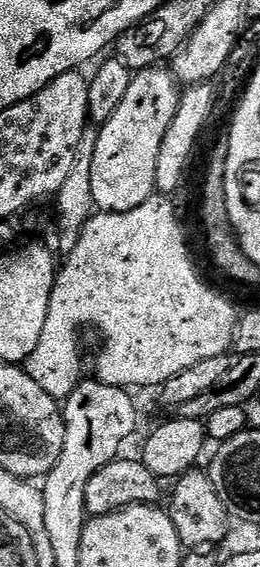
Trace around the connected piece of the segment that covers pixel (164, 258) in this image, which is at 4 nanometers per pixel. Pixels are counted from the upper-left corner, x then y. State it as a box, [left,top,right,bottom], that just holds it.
[24,193,235,400]

